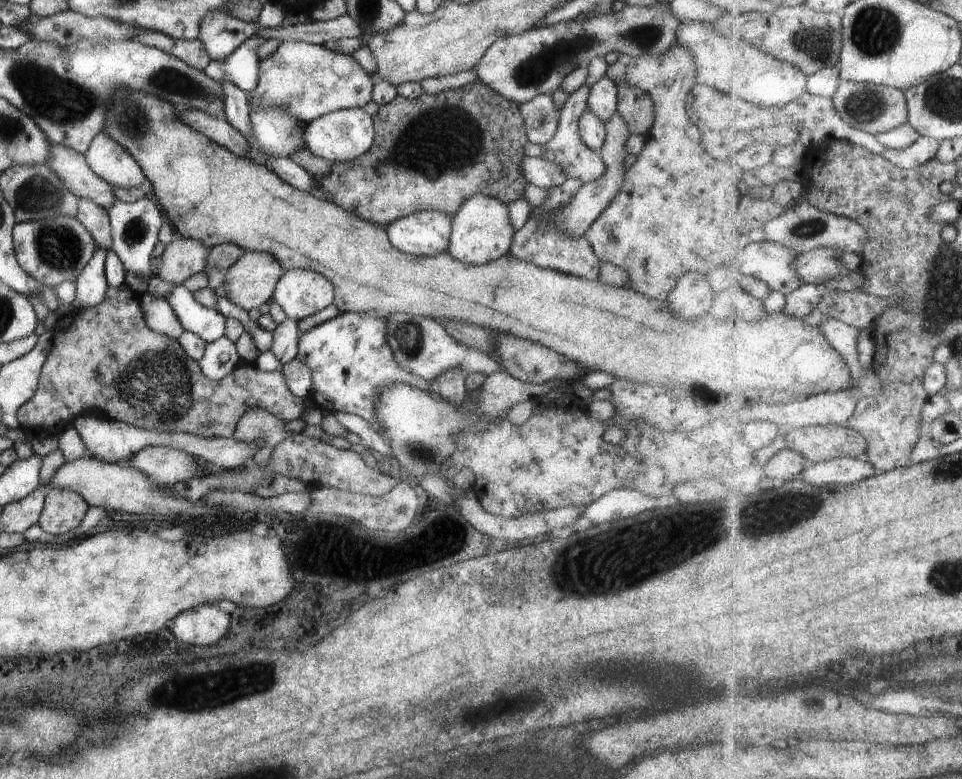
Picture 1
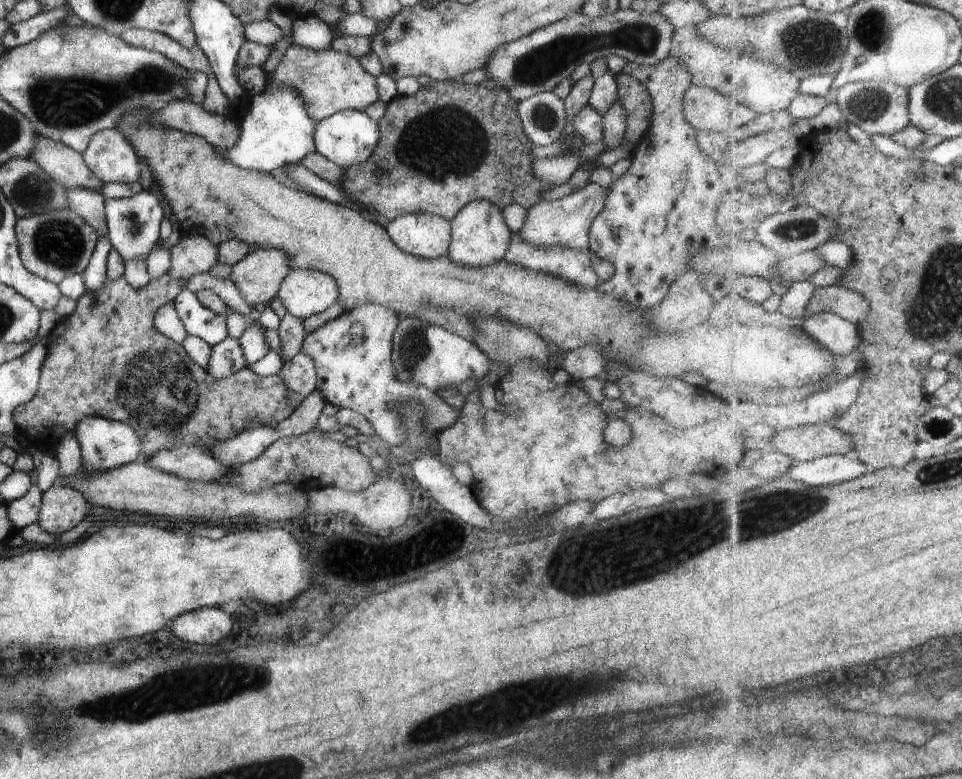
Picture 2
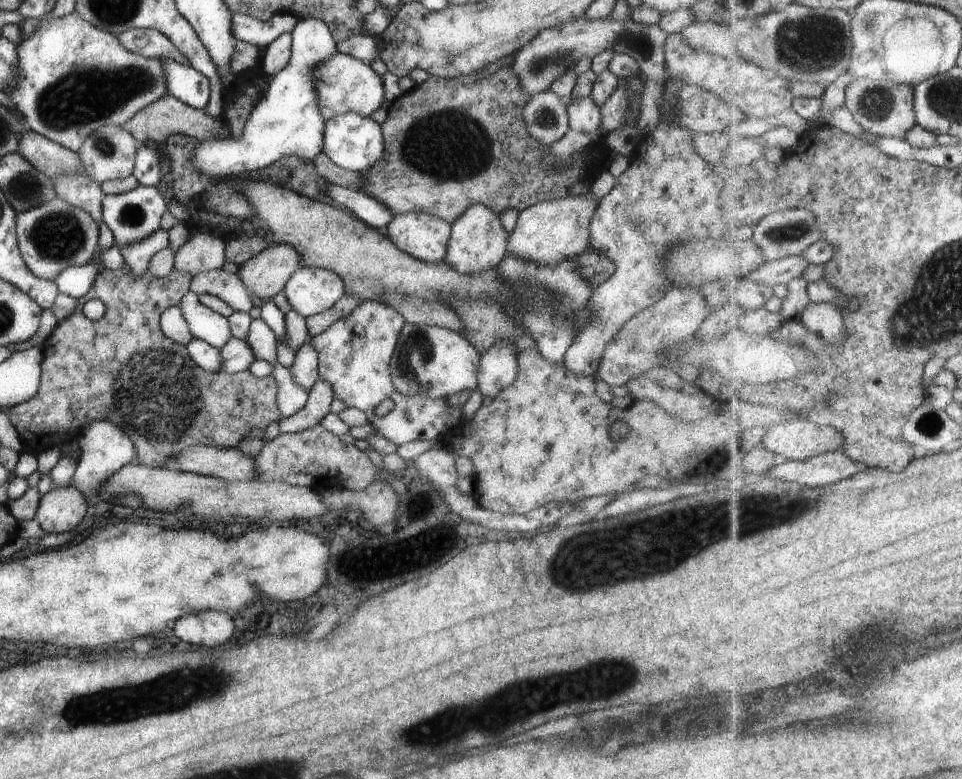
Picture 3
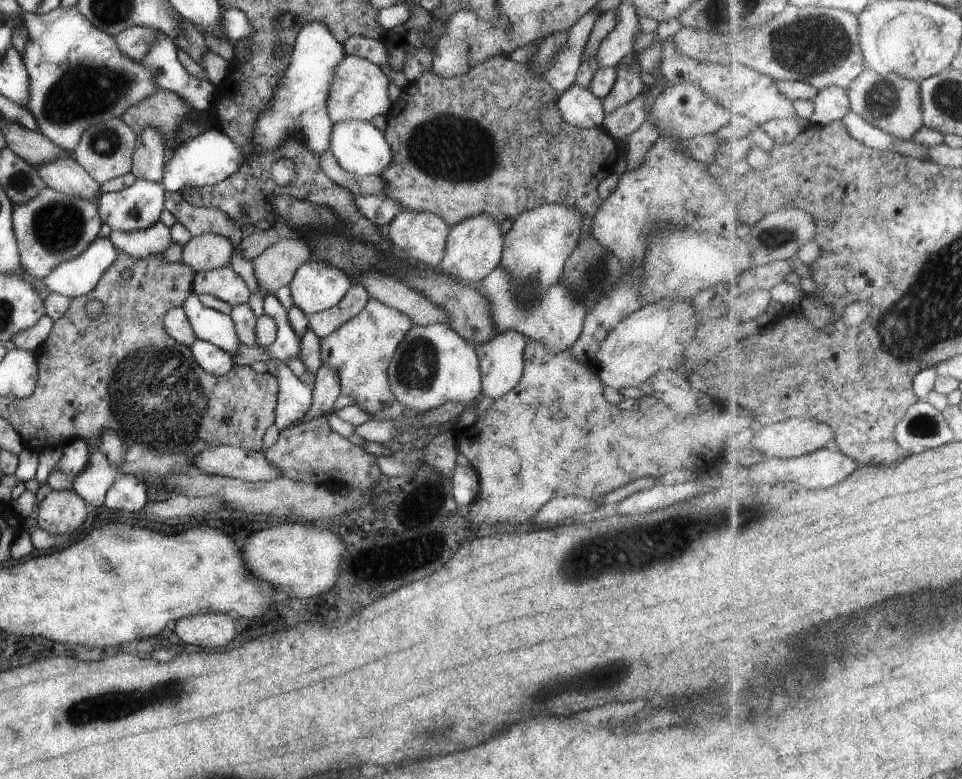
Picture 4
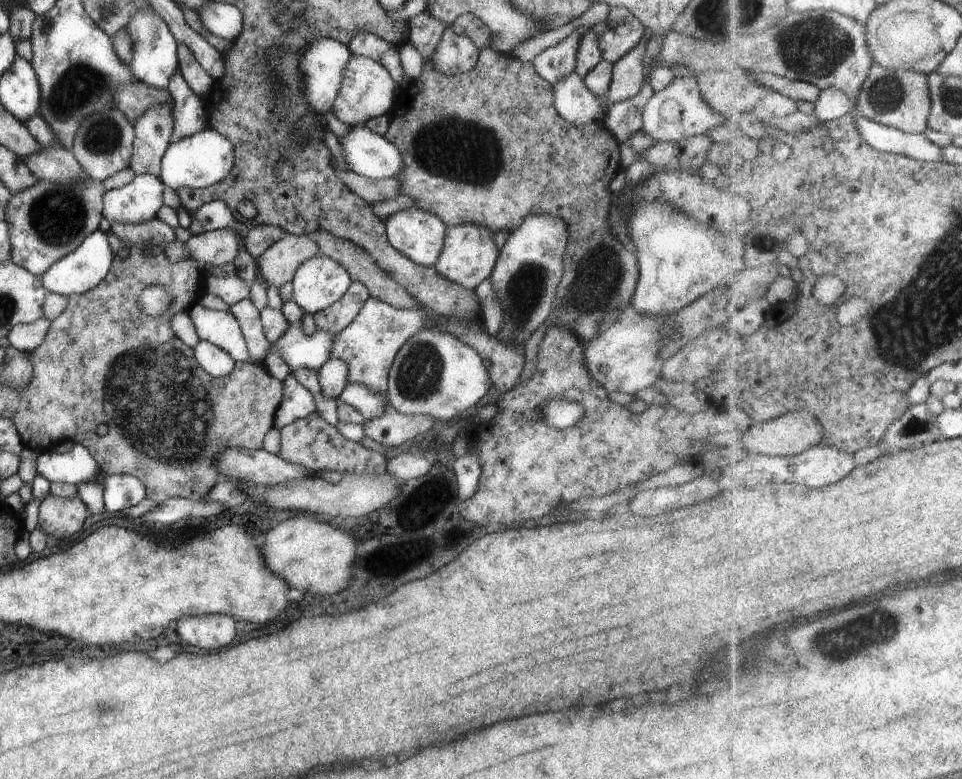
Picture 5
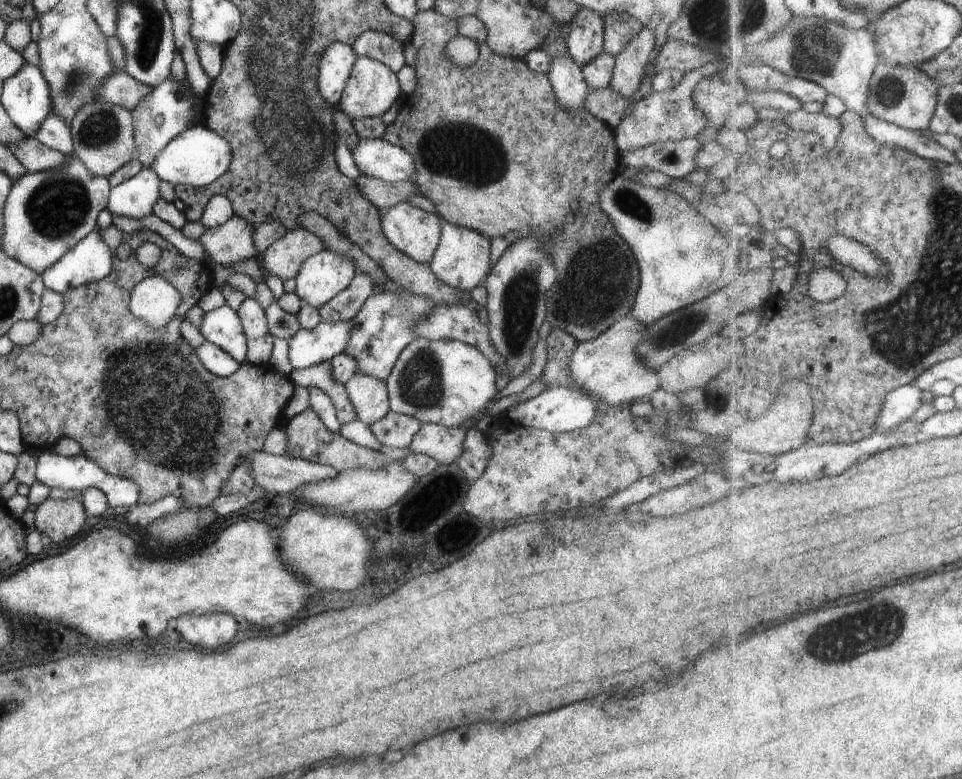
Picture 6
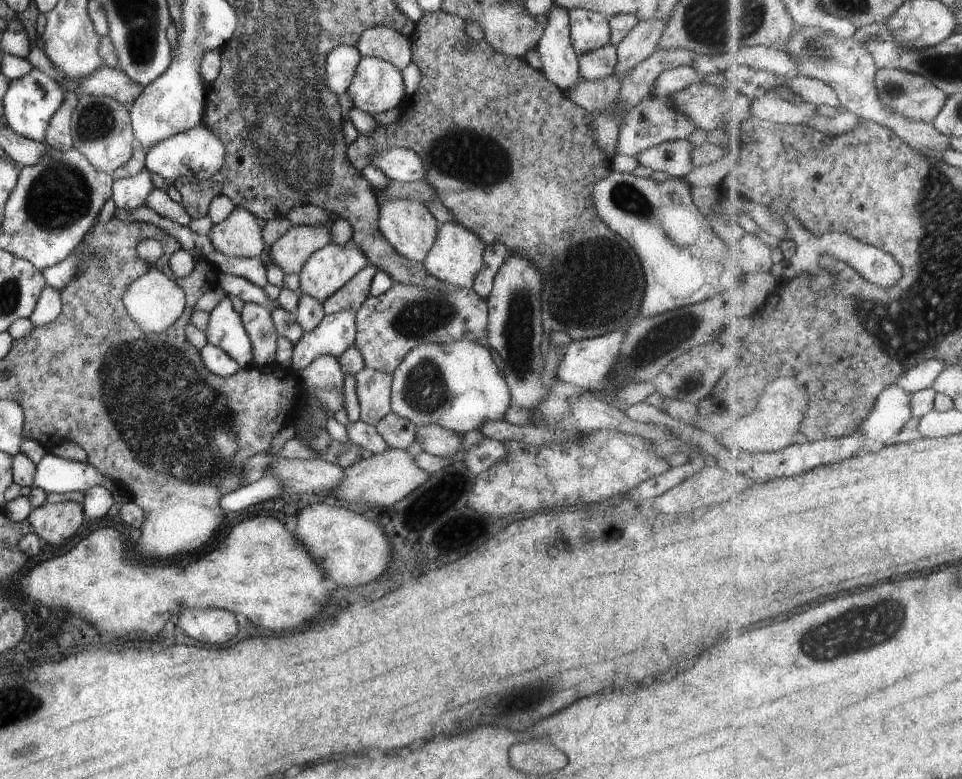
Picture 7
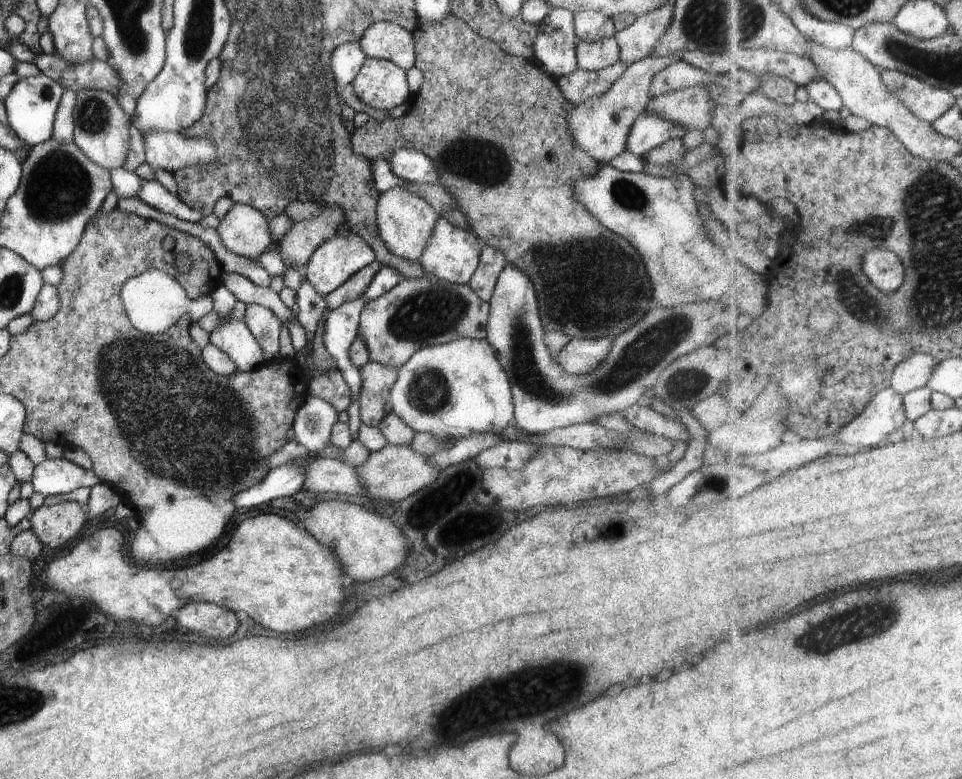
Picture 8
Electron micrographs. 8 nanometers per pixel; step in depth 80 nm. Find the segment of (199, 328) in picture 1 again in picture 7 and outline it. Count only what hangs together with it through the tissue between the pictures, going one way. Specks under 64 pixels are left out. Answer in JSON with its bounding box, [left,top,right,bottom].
[204,296,252,368]

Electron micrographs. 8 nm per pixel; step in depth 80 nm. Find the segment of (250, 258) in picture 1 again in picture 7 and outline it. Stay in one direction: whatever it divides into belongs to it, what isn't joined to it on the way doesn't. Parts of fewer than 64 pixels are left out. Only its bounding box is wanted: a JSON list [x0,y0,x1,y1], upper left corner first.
[264,225,331,275]

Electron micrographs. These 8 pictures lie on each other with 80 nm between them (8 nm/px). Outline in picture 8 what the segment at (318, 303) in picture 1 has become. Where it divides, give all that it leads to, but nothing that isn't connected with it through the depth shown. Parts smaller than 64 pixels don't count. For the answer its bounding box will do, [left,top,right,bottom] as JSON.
[302,230,374,297]

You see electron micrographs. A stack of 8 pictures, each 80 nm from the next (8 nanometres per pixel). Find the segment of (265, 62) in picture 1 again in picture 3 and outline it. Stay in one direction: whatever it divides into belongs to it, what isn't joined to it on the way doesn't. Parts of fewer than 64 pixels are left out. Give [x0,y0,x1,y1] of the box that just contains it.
[312,51,384,121]

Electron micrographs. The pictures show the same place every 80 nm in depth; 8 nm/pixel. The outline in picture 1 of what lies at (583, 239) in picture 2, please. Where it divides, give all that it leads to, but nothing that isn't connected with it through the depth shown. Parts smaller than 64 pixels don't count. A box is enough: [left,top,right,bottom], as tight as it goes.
[535,111,630,237]

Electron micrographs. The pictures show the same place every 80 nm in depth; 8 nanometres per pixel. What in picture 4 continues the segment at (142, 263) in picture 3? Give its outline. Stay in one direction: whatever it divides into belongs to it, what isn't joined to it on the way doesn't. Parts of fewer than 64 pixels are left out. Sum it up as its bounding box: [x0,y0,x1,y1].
[108,220,171,260]

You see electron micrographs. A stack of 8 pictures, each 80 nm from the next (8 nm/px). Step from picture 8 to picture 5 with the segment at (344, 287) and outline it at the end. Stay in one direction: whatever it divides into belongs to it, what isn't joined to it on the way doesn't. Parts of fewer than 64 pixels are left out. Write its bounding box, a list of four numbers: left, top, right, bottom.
[312,280,369,335]

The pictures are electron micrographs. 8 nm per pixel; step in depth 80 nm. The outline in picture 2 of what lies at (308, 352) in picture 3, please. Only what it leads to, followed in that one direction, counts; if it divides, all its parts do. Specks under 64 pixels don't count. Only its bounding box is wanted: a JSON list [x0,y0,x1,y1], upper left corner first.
[276,352,316,397]

